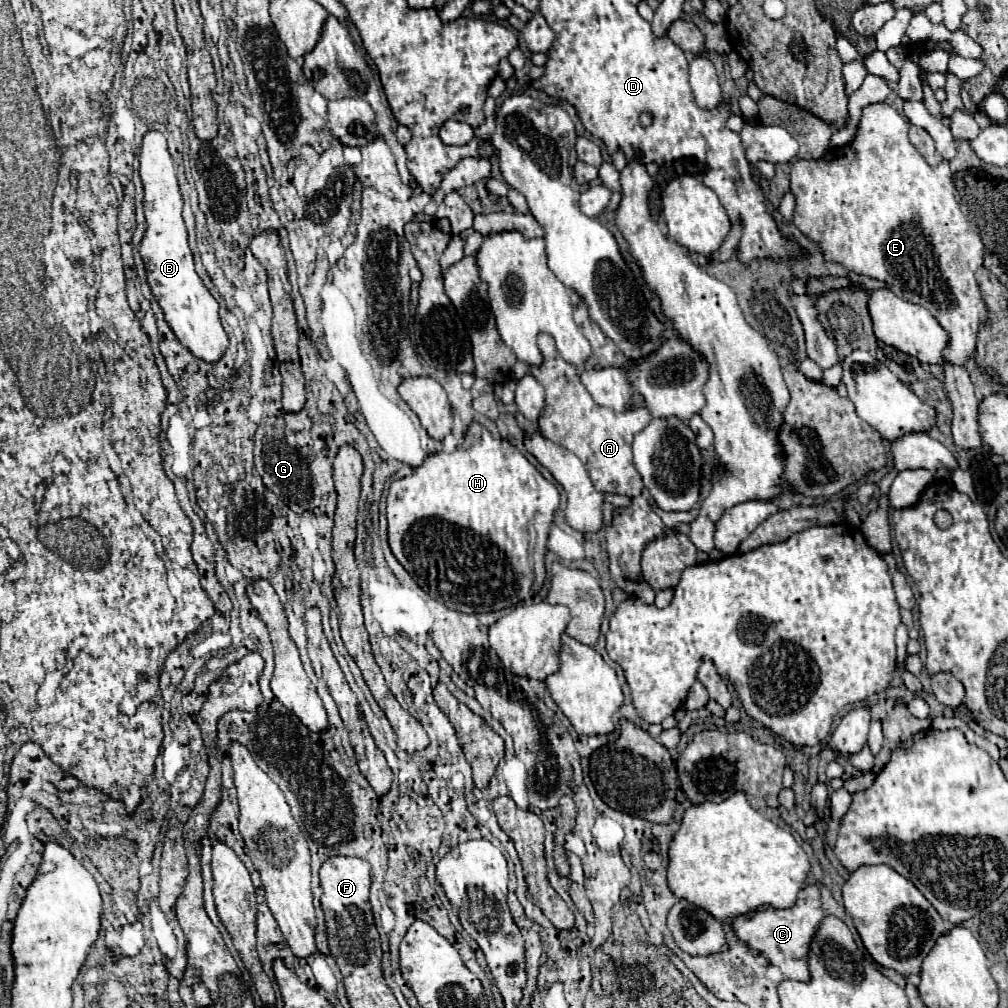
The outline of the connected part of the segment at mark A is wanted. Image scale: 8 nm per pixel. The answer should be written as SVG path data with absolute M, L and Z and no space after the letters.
M545 332L539 334L537 346L543 354L543 364L529 366L529 372L545 388L547 402L547 408L543 408L543 412L539 414L537 430L553 444L573 452L587 466L591 482L597 490L609 494L625 494L629 498L639 496L643 490L643 480L633 464L631 446L635 434L639 434L651 422L645 404L641 404L641 398L635 396L635 406L623 414L617 414L609 408L601 408L579 382L579 370L573 364L563 362L561 356L557 356L551 336L547 336Z

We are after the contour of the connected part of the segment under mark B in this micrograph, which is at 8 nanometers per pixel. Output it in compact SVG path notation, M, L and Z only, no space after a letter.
M149 130L143 136L141 154L139 154L139 176L143 180L145 198L143 198L143 212L147 230L139 244L139 254L145 262L147 282L151 294L157 298L159 306L163 308L165 320L175 332L177 340L193 352L193 356L205 362L217 362L229 340L219 322L219 304L203 286L199 276L193 268L193 254L187 244L187 230L181 218L183 198L179 194L179 184L175 176L173 160L167 152L167 140L161 132Z

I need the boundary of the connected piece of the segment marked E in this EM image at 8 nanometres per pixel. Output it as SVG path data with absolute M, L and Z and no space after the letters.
M877 102L877 104L869 104L865 106L865 112L861 116L861 124L857 128L857 134L855 138L841 146L841 148L831 148L821 160L797 160L791 168L791 192L795 194L795 200L797 200L797 206L795 206L795 214L793 214L793 222L795 226L805 234L809 236L813 242L821 244L823 248L823 254L825 254L825 260L833 260L833 262L839 262L843 264L847 270L853 270L857 274L865 274L865 276L871 276L875 280L881 280L887 284L887 288L907 300L907 302L913 302L913 304L919 304L923 308L927 308L935 318L937 322L943 326L943 330L949 334L949 344L945 346L943 350L943 384L947 388L947 394L951 398L951 404L953 404L953 440L957 444L957 448L961 450L977 450L977 448L987 448L987 444L981 440L981 434L979 434L979 400L975 398L975 392L973 392L973 386L971 386L971 380L969 380L969 374L967 374L967 362L973 358L975 354L975 344L977 344L977 334L979 334L979 328L985 326L989 322L989 314L987 314L987 306L985 306L985 300L981 296L981 290L979 290L979 284L975 280L975 270L979 266L983 266L983 258L985 258L985 246L979 238L979 234L969 226L965 214L961 212L959 208L959 202L955 198L955 186L951 182L952 173L950 170L949 162L943 160L939 166L929 166L925 162L925 158L913 148L913 144L909 142L909 136L907 136L907 130L909 130L909 122L895 110L891 108L889 104L885 102Z

